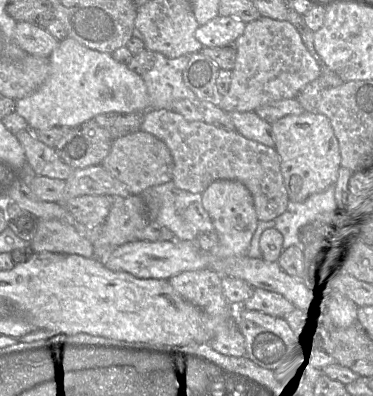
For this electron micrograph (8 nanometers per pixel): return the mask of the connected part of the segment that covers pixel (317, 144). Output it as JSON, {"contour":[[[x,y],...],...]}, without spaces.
{"contour":[[[316,111],[286,115],[271,124],[271,134],[280,158],[281,174],[289,201],[302,202],[310,195],[322,192],[335,184],[341,163],[341,151],[331,123],[325,115]]]}

